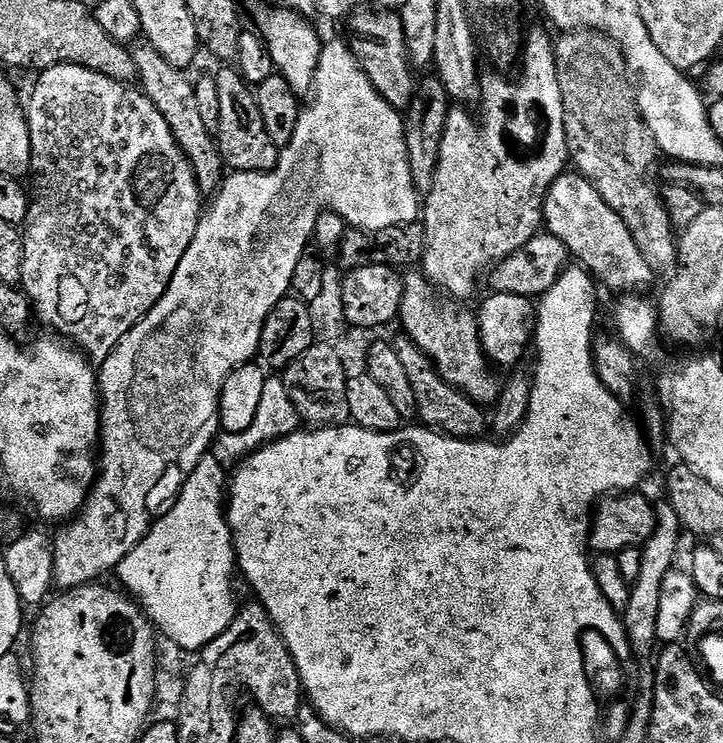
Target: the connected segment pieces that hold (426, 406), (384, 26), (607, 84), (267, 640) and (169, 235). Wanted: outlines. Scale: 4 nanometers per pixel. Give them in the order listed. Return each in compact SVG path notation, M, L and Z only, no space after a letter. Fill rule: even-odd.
M400 338L395 341L395 345L400 364L406 369L410 386L414 389L414 399L418 402L416 414L419 423L423 427L431 428L433 432L442 432L445 436L458 436L462 440L483 437L490 424L489 417L486 414L484 417L485 409L473 402L466 393L450 386L450 382L442 378L431 358L413 340Z
M364 6L348 17L346 27L348 27L347 35L350 37L352 53L358 58L366 78L370 78L374 90L378 90L378 94L382 94L384 101L392 108L407 109L412 95L416 92L418 76L415 76L417 73L414 71L412 60L408 57L406 30L402 26L399 11Z
M582 28L578 32L564 32L561 37L561 40L559 37L555 41L556 65L558 66L558 86L562 86L562 94L564 95L564 121L566 122L568 155L571 163L574 165L575 171L588 179L598 190L598 194L602 194L606 206L610 206L610 210L614 210L614 214L618 214L618 218L622 218L622 222L626 222L630 234L634 234L634 242L638 242L638 248L642 250L642 254L646 259L652 263L653 269L675 269L678 263L678 230L670 222L670 214L664 205L661 185L656 185L656 176L658 180L658 164L656 168L656 159L661 159L662 153L654 142L654 134L650 134L650 130L640 113L640 107L636 101L636 86L632 78L632 73L628 71L628 59L624 57L624 51L617 46L615 40L611 40L609 36L601 32L594 32L591 28Z
M256 602L253 608L241 607L232 619L232 625L216 639L215 647L228 652L228 664L240 672L244 684L256 684L255 703L273 721L295 721L302 707L300 675L294 666L290 650L278 634L276 623L268 617L264 605Z
M73 64L54 66L39 73L35 80L32 97L26 100L32 151L30 171L32 205L26 222L22 225L24 253L19 287L28 297L28 303L31 304L37 321L41 320L46 327L53 328L48 330L57 337L71 342L93 365L99 366L106 362L106 358L110 358L114 346L118 346L118 342L122 342L122 338L126 338L126 334L134 330L136 323L158 303L162 294L166 294L174 278L174 270L178 270L178 262L182 262L182 254L186 254L186 250L190 250L190 242L194 242L194 234L198 230L202 215L202 204L200 208L202 193L186 154L182 154L170 126L166 126L166 118L158 114L158 106L154 106L154 102L150 102L150 98L145 96L139 87L119 84L114 82L114 78L106 78L106 74L98 74L94 70L86 70Z

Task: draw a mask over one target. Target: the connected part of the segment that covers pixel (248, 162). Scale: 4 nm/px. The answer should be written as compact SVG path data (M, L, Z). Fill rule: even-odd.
M224 66L220 69L222 69L221 72L216 72L214 76L218 86L218 101L221 111L221 124L214 133L220 146L220 157L232 172L268 172L275 168L276 163L280 161L280 149L274 142L270 142L270 134L266 134L262 114L258 114L255 91L240 77L240 73L235 67Z

